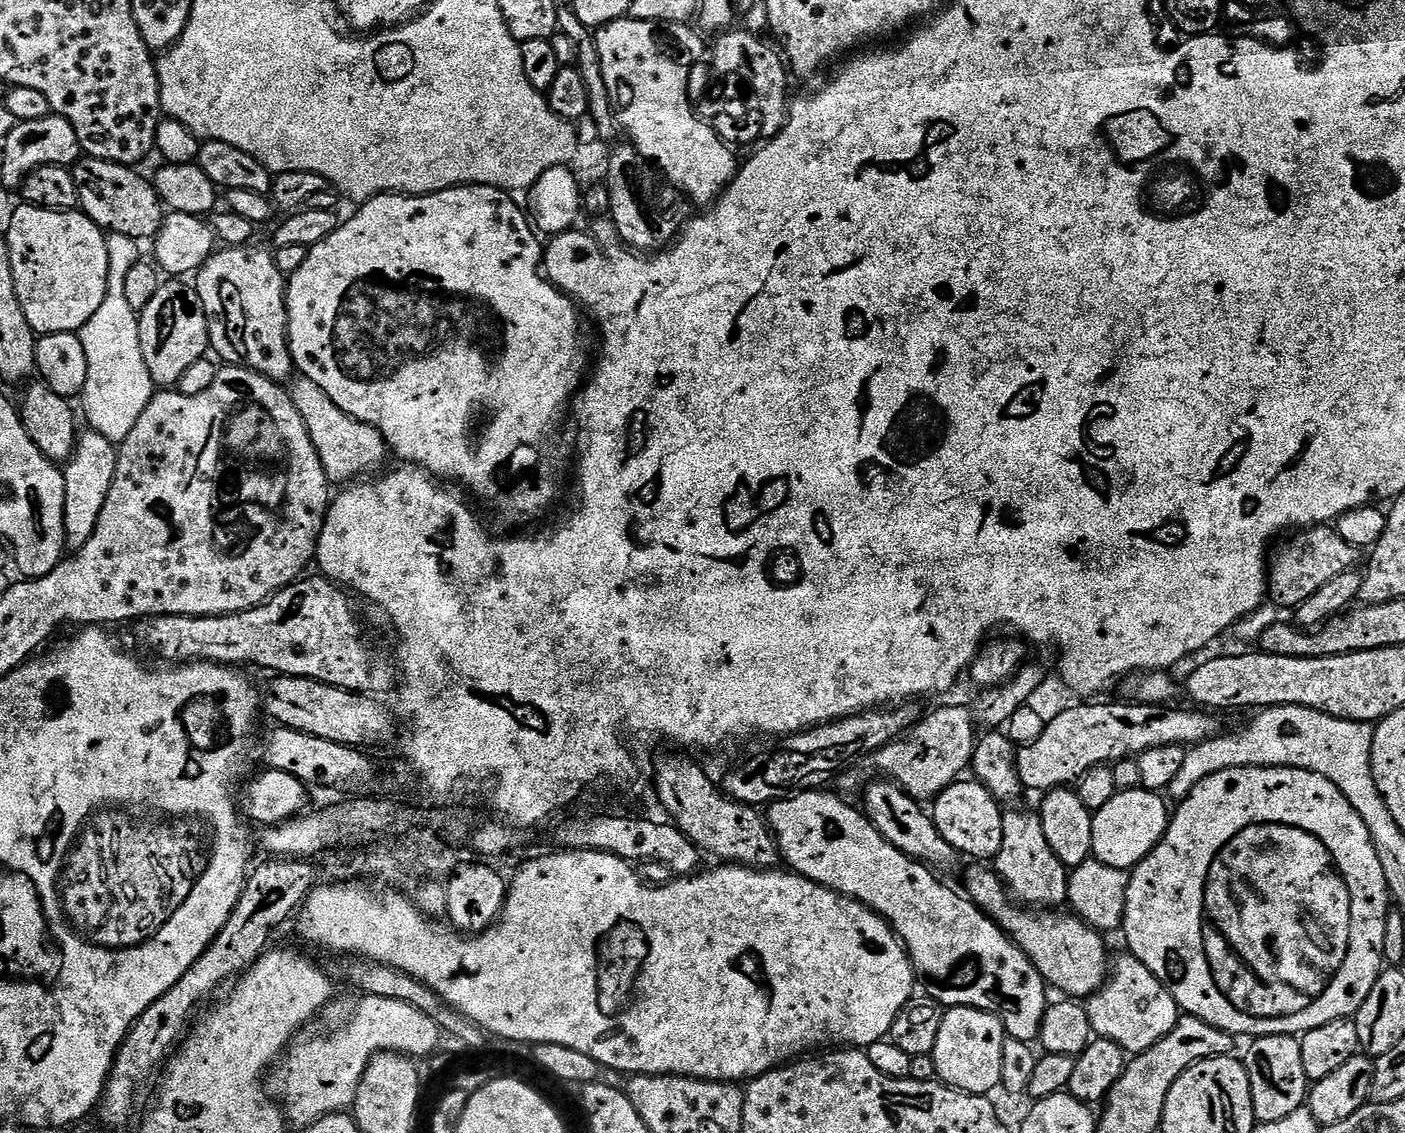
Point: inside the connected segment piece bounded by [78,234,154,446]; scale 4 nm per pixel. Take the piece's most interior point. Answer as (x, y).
(119, 385)

